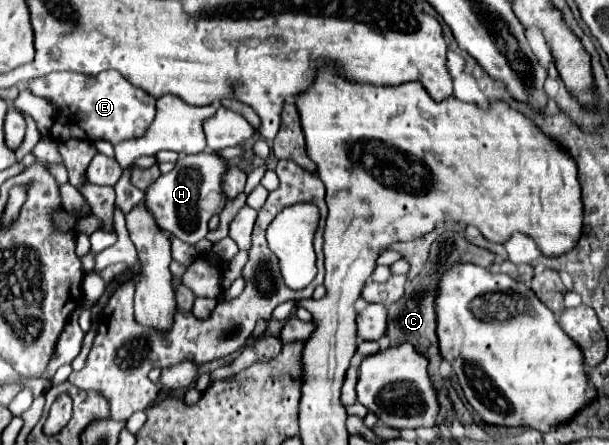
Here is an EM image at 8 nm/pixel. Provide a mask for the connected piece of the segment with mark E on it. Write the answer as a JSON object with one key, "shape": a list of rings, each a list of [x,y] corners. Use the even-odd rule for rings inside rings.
{"shape":[[[105,70],[99,76],[81,76],[77,72],[53,72],[49,76],[29,80],[29,90],[31,94],[53,102],[57,118],[51,136],[57,142],[77,138],[89,142],[105,140],[115,146],[123,140],[143,136],[155,116],[155,98],[129,84],[117,70]],[[61,106],[67,110],[67,116],[75,126],[73,132],[61,132]]]}

